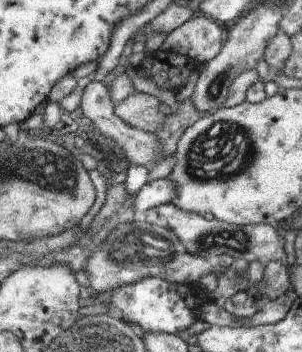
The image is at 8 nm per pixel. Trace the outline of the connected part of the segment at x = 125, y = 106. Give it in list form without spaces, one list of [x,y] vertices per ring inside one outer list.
[[[134,91],[132,96],[126,96],[125,100],[116,105],[116,116],[120,122],[132,128],[152,133],[152,130],[162,126],[166,118],[158,103],[159,101],[154,96]]]

